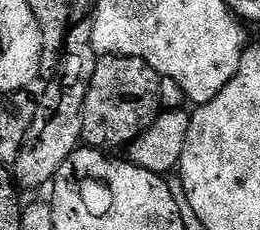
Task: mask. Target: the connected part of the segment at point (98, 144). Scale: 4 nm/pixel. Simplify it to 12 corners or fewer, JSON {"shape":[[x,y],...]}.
{"shape":[[105,56],[89,78],[79,134],[127,148],[162,113],[142,58]]}

